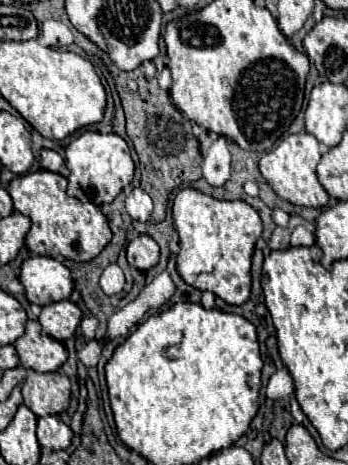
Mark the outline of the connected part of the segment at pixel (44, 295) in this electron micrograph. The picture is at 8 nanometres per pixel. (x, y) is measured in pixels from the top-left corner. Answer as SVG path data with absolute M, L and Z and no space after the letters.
M31 254L21 264L19 282L31 304L45 306L57 300L67 300L73 290L71 272L51 256Z

